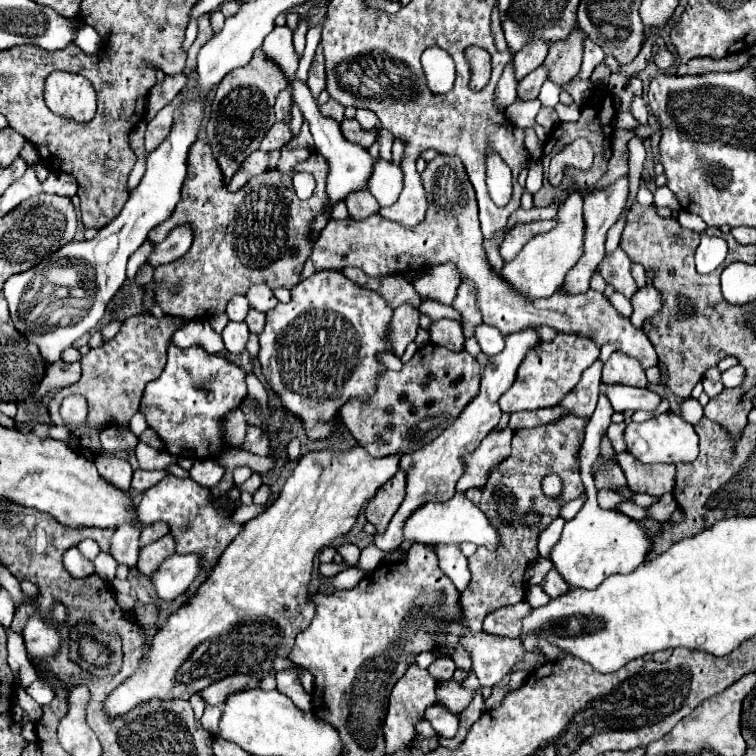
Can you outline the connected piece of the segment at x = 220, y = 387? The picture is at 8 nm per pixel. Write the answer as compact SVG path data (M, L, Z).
M170 344L168 364L162 376L150 382L148 388L144 390L144 400L140 410L146 414L148 426L162 438L166 450L172 456L204 460L204 458L216 458L224 450L220 442L220 420L230 410L238 408L244 398L246 398L246 372L242 368L238 368L224 356L206 352L202 346L190 346L186 350L180 350L174 344Z

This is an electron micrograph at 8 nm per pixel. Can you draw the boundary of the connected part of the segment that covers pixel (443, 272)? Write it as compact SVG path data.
M452 264L432 266L428 272L418 274L412 280L412 286L422 300L438 300L450 306L460 286L460 274L452 268Z

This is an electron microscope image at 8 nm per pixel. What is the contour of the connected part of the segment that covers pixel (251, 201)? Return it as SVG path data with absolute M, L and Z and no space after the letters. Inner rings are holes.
M194 142L188 150L188 176L182 186L182 198L176 204L176 210L168 220L158 224L150 230L150 240L164 240L172 228L178 224L192 222L192 228L196 228L196 238L192 248L176 262L158 266L154 270L154 280L158 280L156 288L156 300L164 314L182 316L182 318L206 318L226 312L226 304L234 294L246 294L252 284L268 284L272 290L276 288L288 288L292 290L302 282L302 268L308 256L312 254L314 240L312 240L312 222L318 214L322 214L328 208L328 194L326 194L326 178L328 178L328 162L324 156L310 156L306 162L296 166L298 172L310 172L316 178L314 194L308 200L298 200L292 178L282 176L276 170L264 172L264 176L252 178L240 192L230 194L224 188L224 180L220 176L220 168L216 160L212 158L212 150L206 142ZM172 288L178 292L172 294Z

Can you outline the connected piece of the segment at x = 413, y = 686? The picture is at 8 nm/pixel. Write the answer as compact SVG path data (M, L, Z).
M410 664L410 668L408 668L406 674L396 682L396 686L392 688L392 694L390 694L388 716L386 716L386 722L384 722L386 754L396 752L398 748L404 748L406 744L410 744L410 742L416 738L414 722L424 716L426 706L436 704L434 690L436 690L436 680L428 674L428 670L418 670L416 664Z

